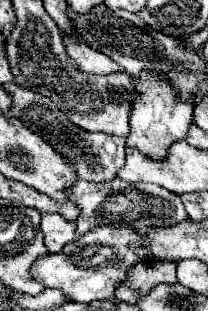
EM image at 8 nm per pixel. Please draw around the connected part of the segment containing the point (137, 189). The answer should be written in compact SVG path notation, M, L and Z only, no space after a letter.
M118 177L106 183L90 183L78 179L64 191L68 193L68 199L80 207L80 217L76 219L76 235L84 235L98 225L116 225L144 231L152 225L176 225L188 219L180 197L152 183L128 183Z

